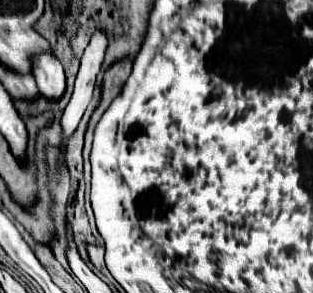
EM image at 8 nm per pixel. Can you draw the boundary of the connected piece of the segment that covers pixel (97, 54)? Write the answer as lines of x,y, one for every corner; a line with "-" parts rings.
96,29
82,59
80,59
80,69
76,75
76,83
74,83
74,93
72,99
62,115
62,129
64,129
64,137
70,137
74,133
74,129
78,127
78,121
82,119
90,99
92,99
92,91
94,91
94,83
96,83
96,75
100,73
100,65
104,61
104,53
108,47
108,35
106,31

